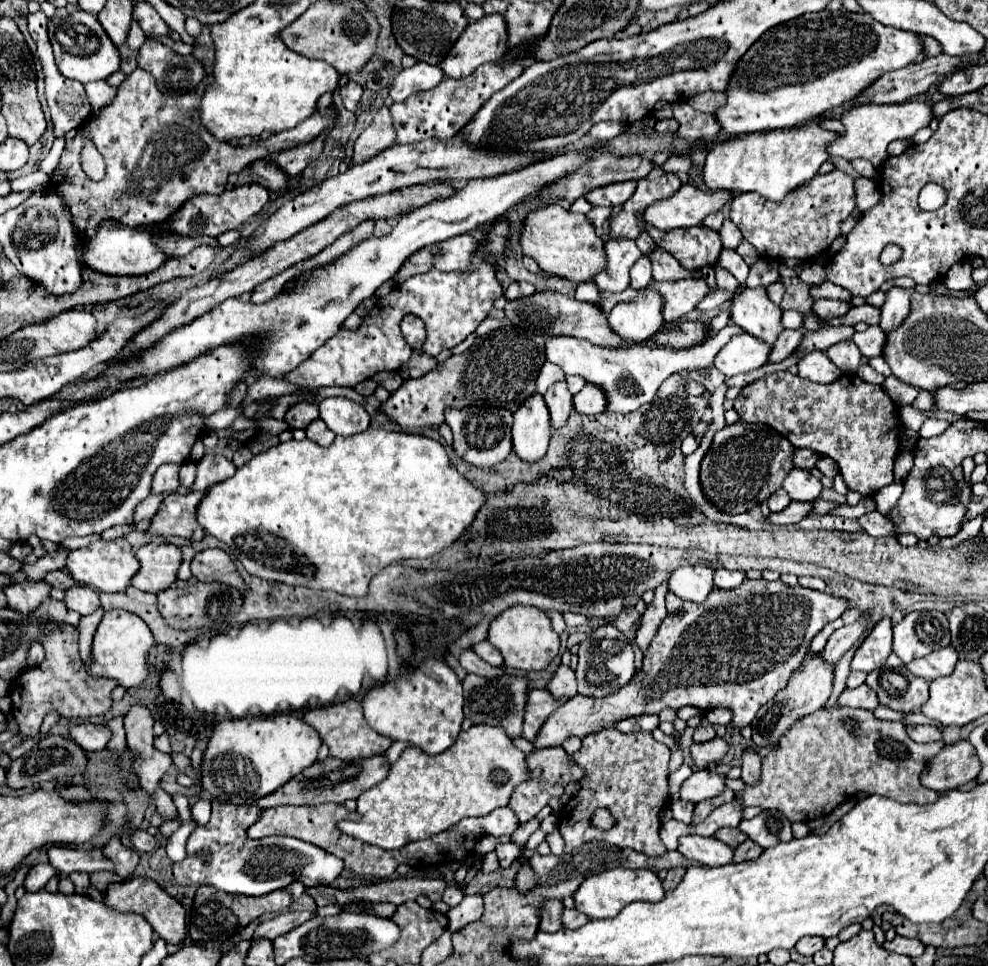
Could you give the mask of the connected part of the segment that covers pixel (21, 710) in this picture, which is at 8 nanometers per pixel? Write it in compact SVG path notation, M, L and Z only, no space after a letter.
M64 625L62 629L54 629L48 637L42 639L46 649L46 659L38 667L26 669L14 683L10 683L10 699L12 699L12 715L18 723L18 733L28 739L40 731L44 717L54 709L60 717L70 721L88 721L90 717L104 715L112 707L112 689L118 685L114 679L94 679L80 655L78 655L78 629Z

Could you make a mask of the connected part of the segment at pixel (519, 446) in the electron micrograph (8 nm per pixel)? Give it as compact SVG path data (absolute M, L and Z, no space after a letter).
M534 393L514 413L514 453L522 461L534 463L546 455L550 435L550 415L546 411L544 397L540 393Z

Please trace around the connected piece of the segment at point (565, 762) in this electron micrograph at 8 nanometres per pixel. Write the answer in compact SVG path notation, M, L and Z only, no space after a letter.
M550 747L550 751L542 749L542 751L536 751L534 755L536 755L536 763L544 765L542 775L538 779L528 779L526 783L520 783L514 789L514 795L510 797L510 803L508 803L508 807L516 813L516 817L518 817L520 823L526 823L532 817L536 817L536 813L540 813L540 809L548 803L548 799L560 797L564 793L564 787L568 783L580 781L584 777L584 771L568 757L568 753L562 747Z

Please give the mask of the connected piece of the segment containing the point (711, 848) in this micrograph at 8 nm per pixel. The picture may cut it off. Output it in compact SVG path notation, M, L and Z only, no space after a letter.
M684 835L678 839L678 851L686 859L700 861L708 867L728 865L732 861L732 849L718 841L716 837L700 837L700 835Z

